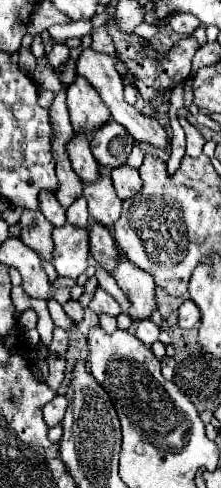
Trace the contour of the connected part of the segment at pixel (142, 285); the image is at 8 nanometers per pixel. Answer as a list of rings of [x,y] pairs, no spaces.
[[[121,258],[119,266],[115,268],[113,278],[117,280],[119,288],[125,292],[125,296],[131,302],[129,318],[133,322],[151,318],[151,314],[157,310],[155,282],[153,282],[151,274],[139,270],[137,266],[131,266],[131,262],[127,262],[127,258]]]

